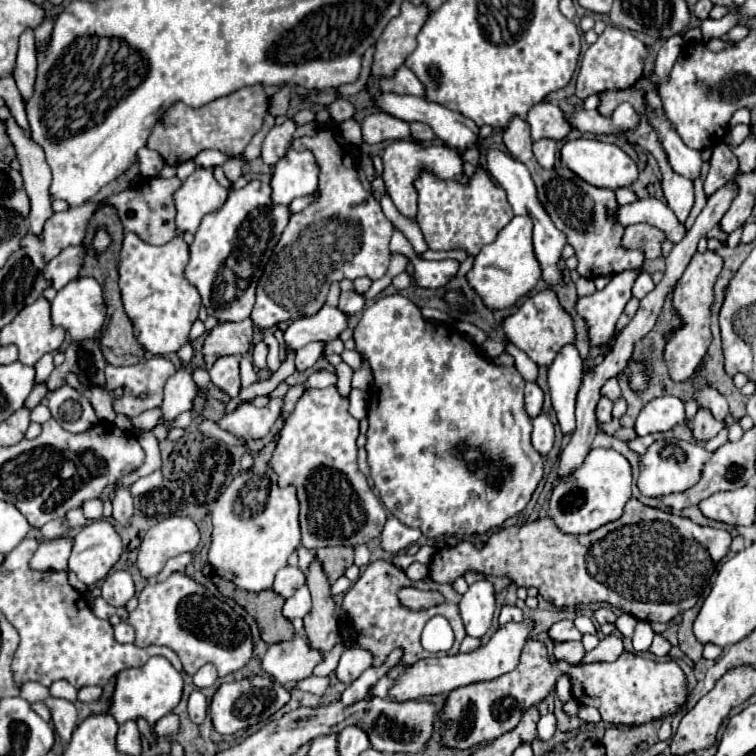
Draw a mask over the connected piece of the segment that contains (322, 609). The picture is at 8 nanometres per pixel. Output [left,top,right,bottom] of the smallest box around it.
[303,557,339,653]

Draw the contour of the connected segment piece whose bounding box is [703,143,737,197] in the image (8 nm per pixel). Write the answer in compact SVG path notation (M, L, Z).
M719 143L713 149L713 157L711 157L709 165L711 165L711 169L709 169L709 175L707 175L705 185L703 185L703 191L707 197L713 195L717 189L727 185L735 177L737 157L733 155L733 151L725 143Z

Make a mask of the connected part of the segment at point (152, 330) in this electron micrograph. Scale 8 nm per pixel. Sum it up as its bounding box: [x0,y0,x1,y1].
[119,233,201,355]

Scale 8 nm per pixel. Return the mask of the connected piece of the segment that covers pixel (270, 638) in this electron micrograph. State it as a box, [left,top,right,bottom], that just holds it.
[203,563,293,643]

